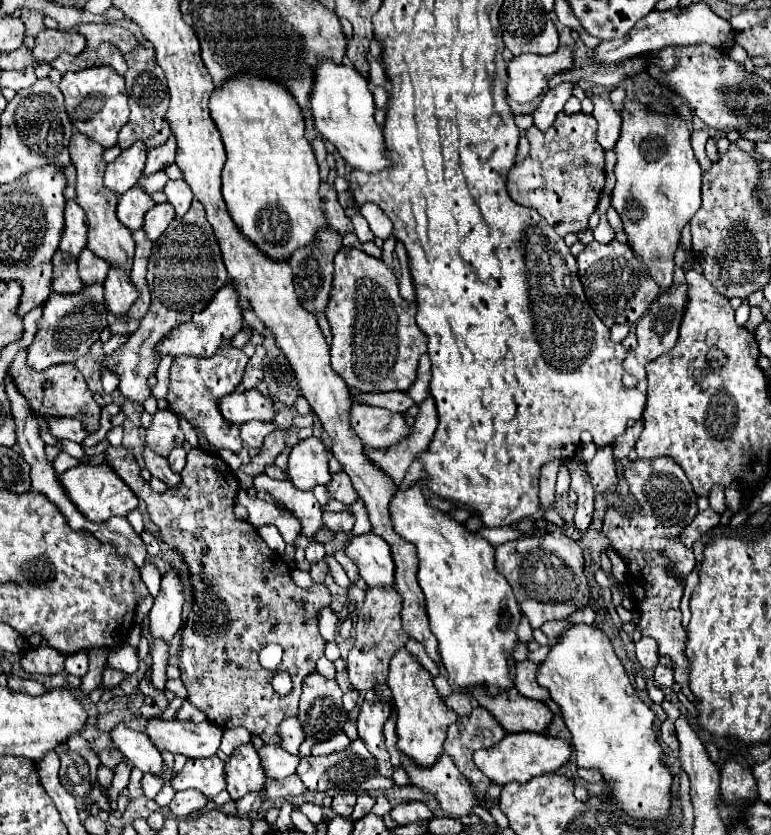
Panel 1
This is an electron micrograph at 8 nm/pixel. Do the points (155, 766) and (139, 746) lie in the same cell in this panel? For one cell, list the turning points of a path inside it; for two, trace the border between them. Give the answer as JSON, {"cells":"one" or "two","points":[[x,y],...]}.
{"cells":"one","points":[[151,754]]}

